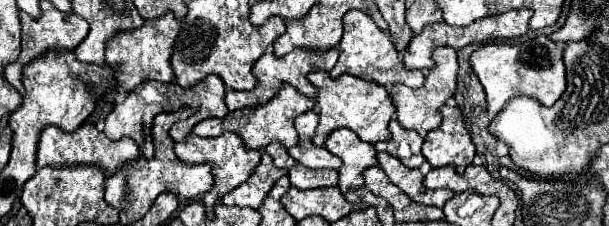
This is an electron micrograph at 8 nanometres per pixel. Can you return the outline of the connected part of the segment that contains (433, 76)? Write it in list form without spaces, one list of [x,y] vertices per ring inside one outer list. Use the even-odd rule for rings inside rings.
[[[439,47],[433,51],[433,61],[435,67],[427,73],[425,83],[421,89],[411,89],[407,85],[393,85],[391,89],[391,99],[393,105],[397,109],[397,119],[403,127],[419,131],[419,133],[429,133],[433,129],[437,129],[441,125],[441,115],[439,115],[439,107],[445,105],[445,101],[449,97],[453,97],[455,87],[457,87],[457,51],[451,47]]]

